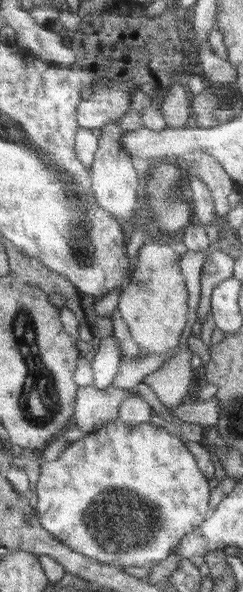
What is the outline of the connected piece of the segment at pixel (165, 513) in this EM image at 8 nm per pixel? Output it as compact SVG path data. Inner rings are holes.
M119 418L68 444L59 459L44 462L37 510L45 529L75 551L115 567L146 567L173 555L181 540L205 523L212 512L212 483L188 444L166 427L149 421L133 427Z

